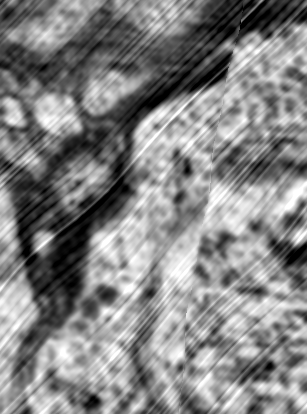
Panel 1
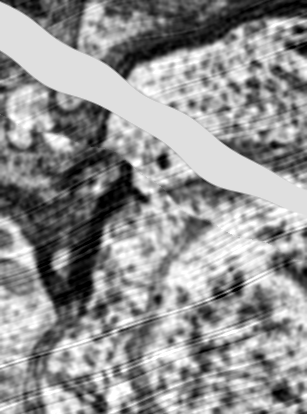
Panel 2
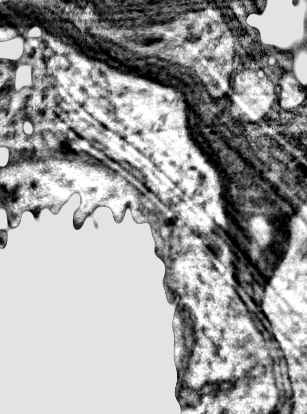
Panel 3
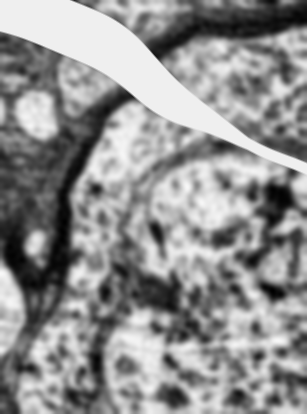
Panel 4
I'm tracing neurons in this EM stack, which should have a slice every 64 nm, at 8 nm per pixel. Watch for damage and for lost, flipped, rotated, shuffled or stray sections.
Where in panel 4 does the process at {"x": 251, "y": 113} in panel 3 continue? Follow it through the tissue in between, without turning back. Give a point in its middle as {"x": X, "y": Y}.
{"x": 37, "y": 114}

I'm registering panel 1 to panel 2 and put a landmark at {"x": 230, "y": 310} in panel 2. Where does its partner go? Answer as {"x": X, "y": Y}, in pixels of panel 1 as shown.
{"x": 218, "y": 270}

